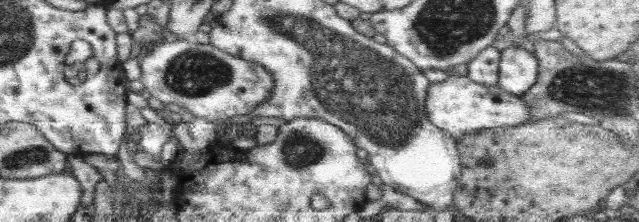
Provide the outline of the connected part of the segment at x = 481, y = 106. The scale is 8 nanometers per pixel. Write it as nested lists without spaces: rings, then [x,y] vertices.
[[[456,73],[448,74],[444,82],[431,84],[427,89],[425,104],[430,123],[444,130],[455,141],[472,132],[532,122],[529,120],[530,108],[519,96],[506,93],[498,86],[488,87],[471,82],[466,76]]]

